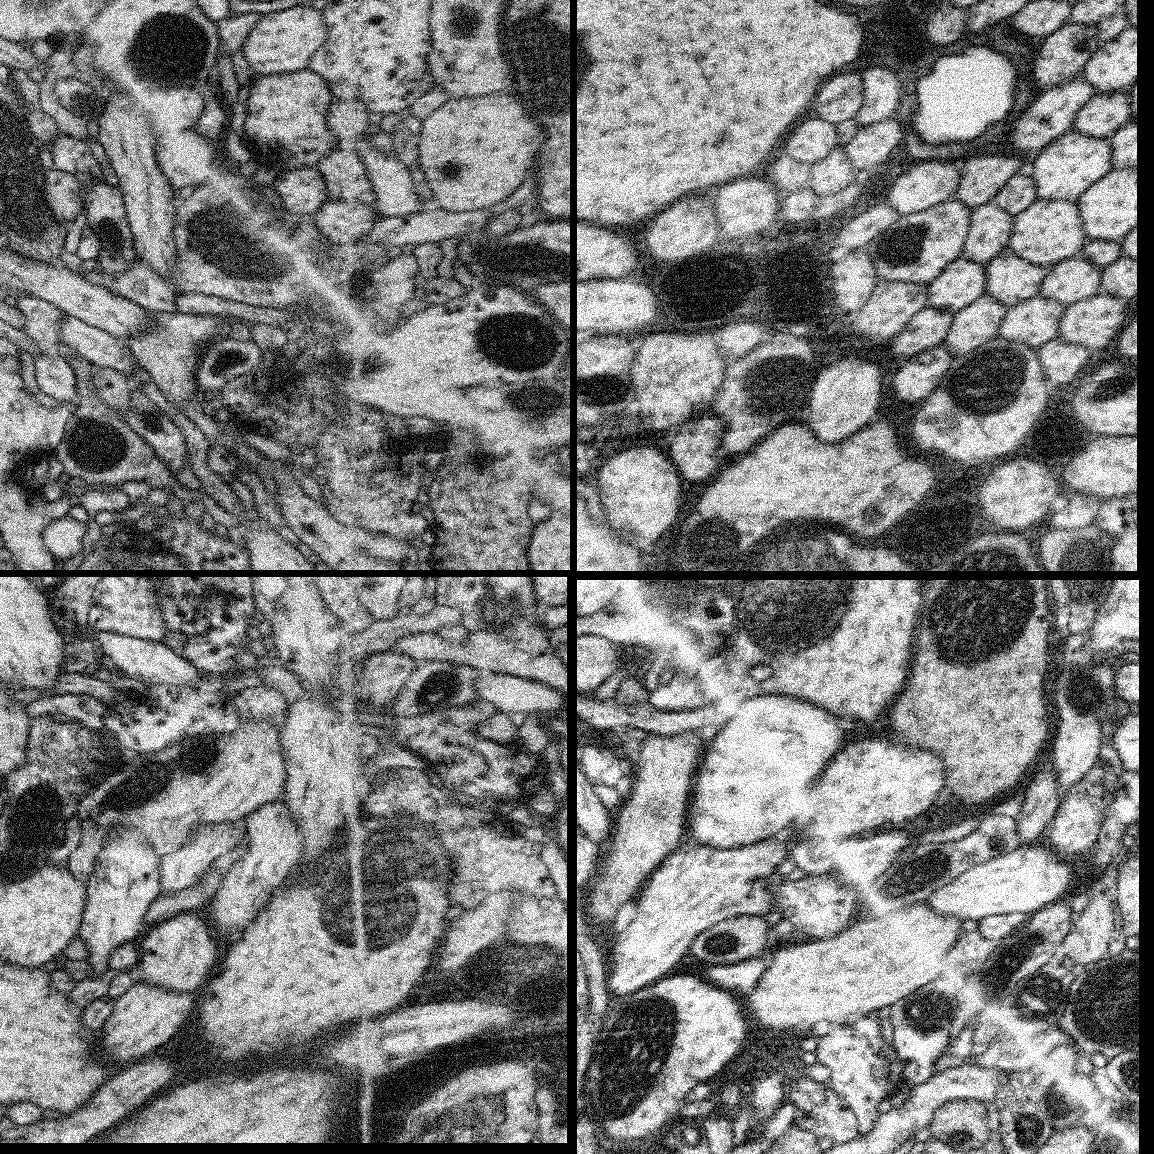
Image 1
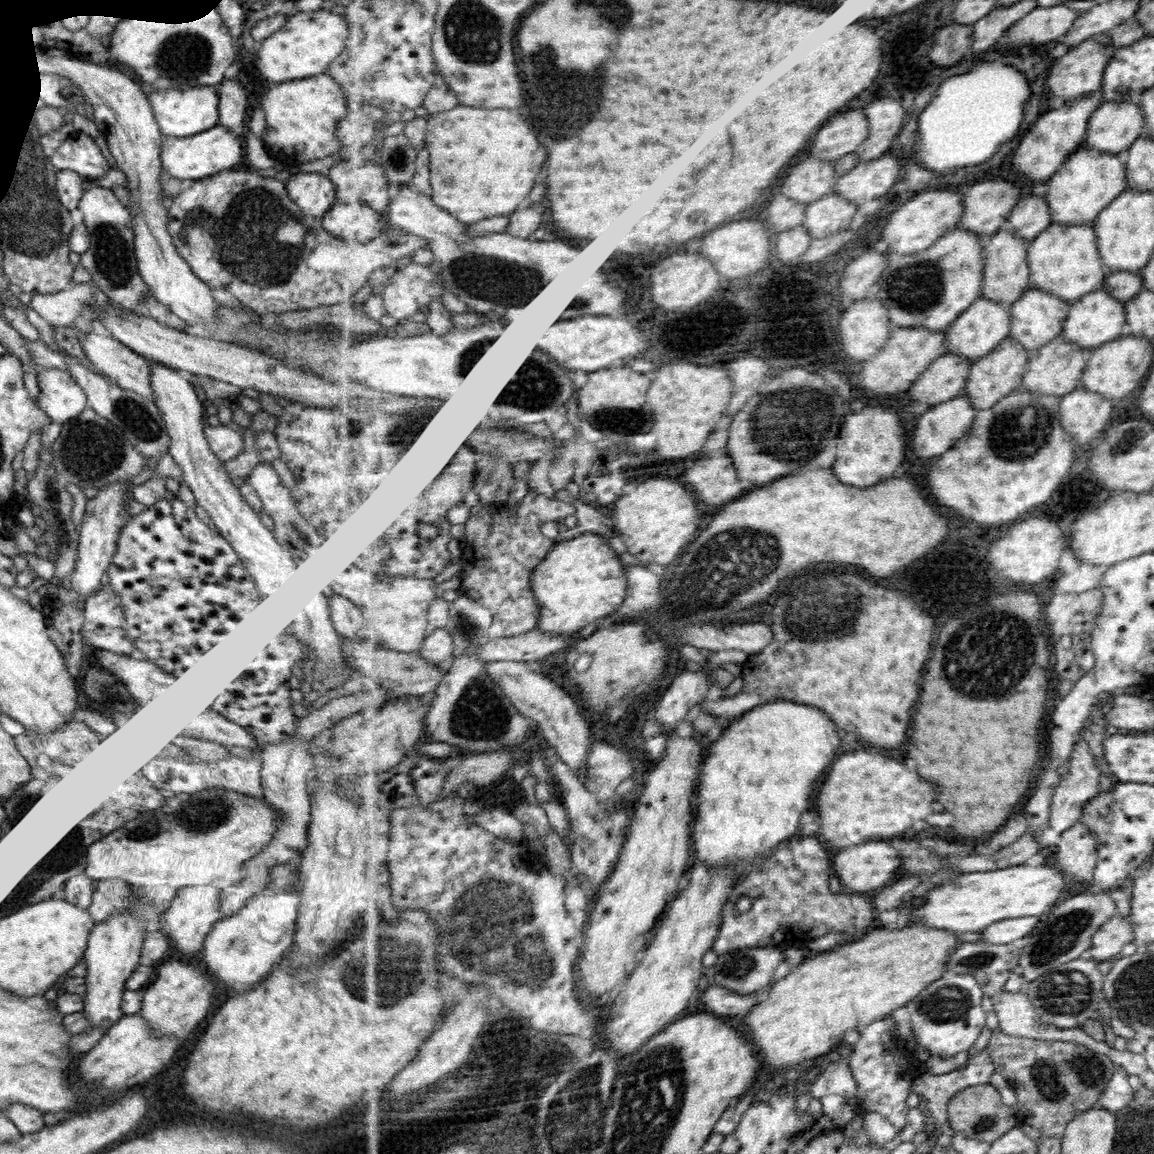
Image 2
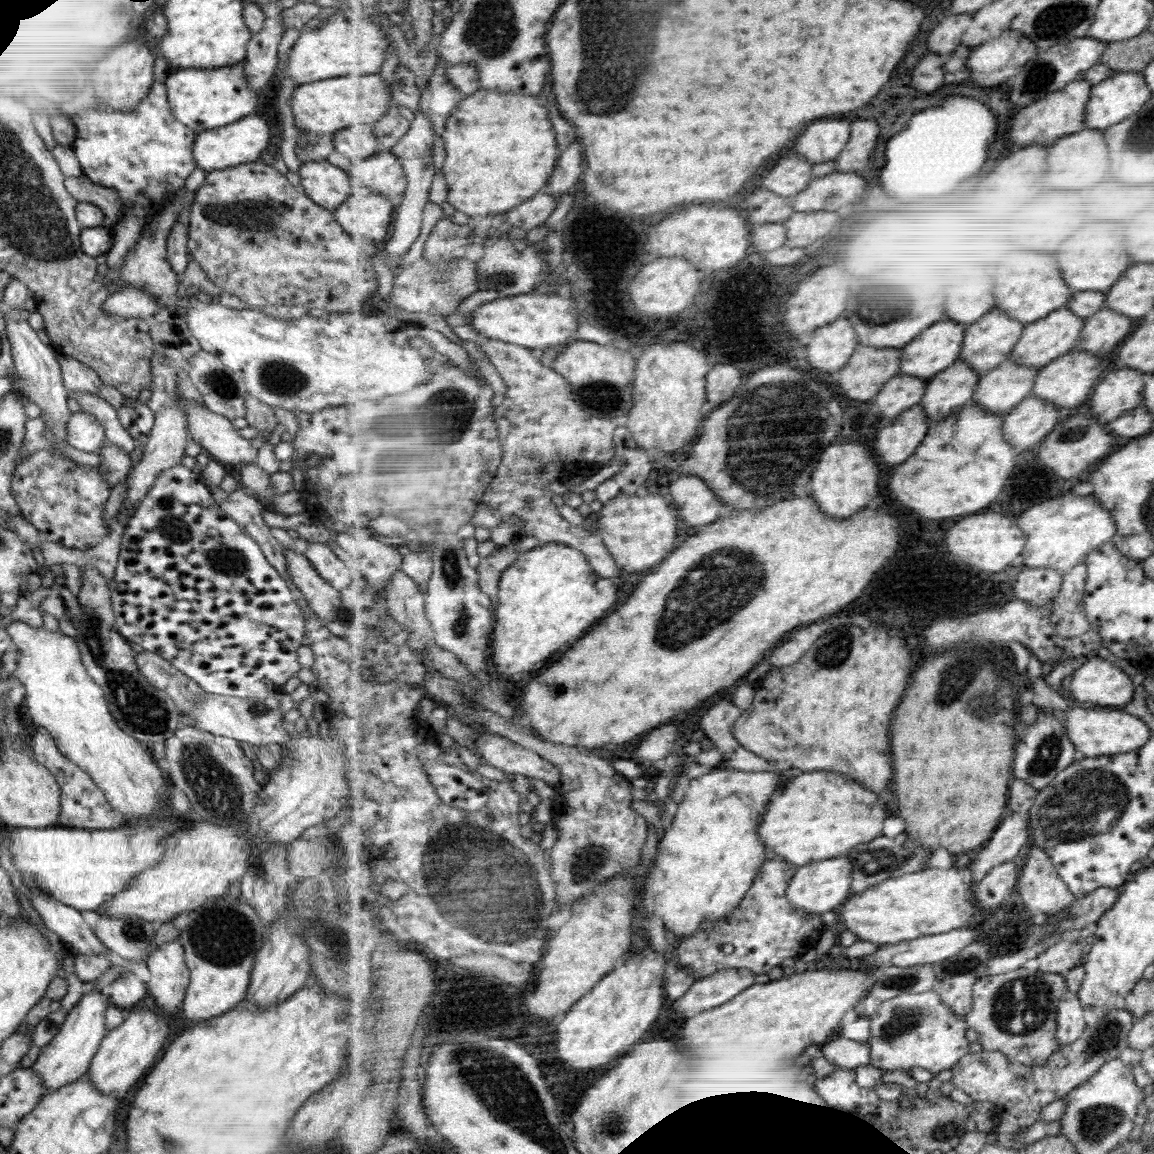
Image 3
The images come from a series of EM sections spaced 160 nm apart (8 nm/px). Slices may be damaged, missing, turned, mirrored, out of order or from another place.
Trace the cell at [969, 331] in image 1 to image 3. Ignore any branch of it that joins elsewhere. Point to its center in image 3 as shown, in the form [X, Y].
[958, 386]

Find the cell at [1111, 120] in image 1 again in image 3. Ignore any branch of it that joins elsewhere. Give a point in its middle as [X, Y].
[1081, 162]

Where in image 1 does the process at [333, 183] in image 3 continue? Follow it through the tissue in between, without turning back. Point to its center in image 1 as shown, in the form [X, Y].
[304, 191]

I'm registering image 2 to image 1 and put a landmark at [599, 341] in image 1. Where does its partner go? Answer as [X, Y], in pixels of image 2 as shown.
[623, 377]

